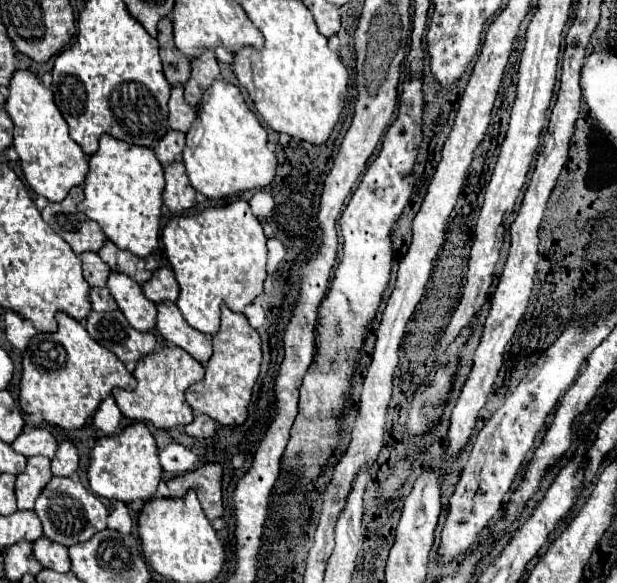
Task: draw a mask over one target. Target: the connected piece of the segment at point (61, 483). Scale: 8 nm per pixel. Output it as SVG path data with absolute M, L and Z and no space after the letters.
M52 478L46 484L40 498L36 500L34 512L42 520L44 536L62 546L74 546L86 542L90 536L106 528L106 516L108 516L108 510L102 504L102 500L72 478Z

